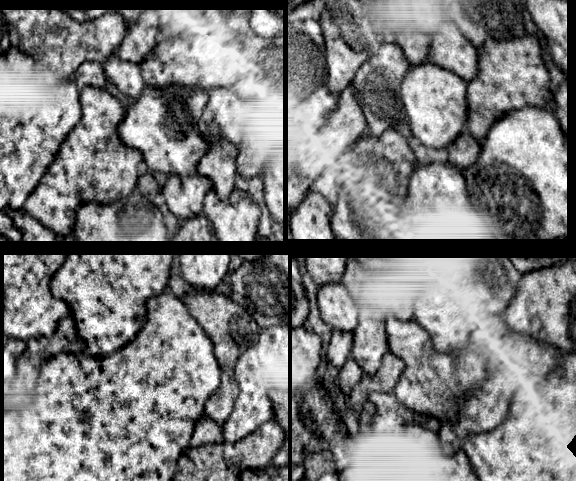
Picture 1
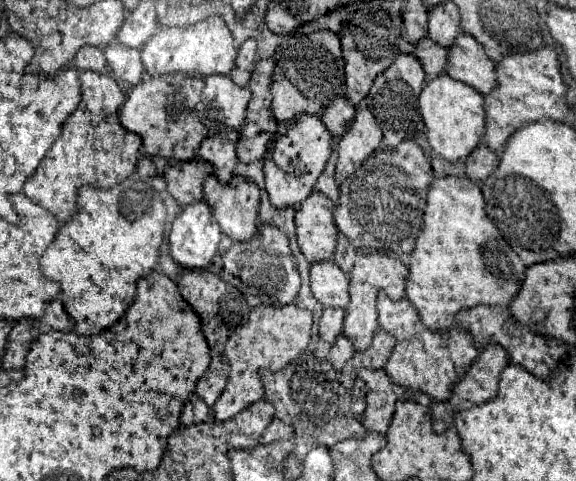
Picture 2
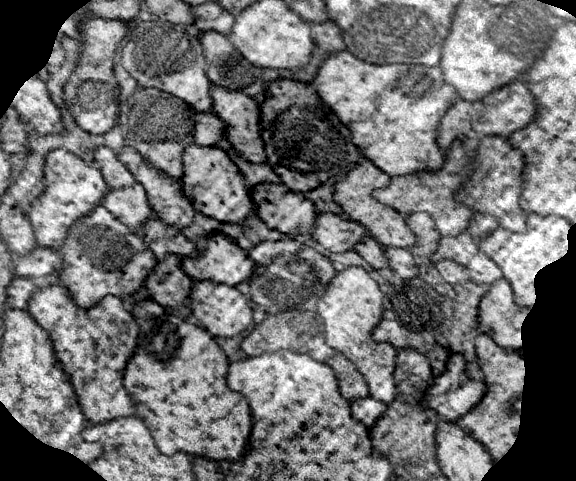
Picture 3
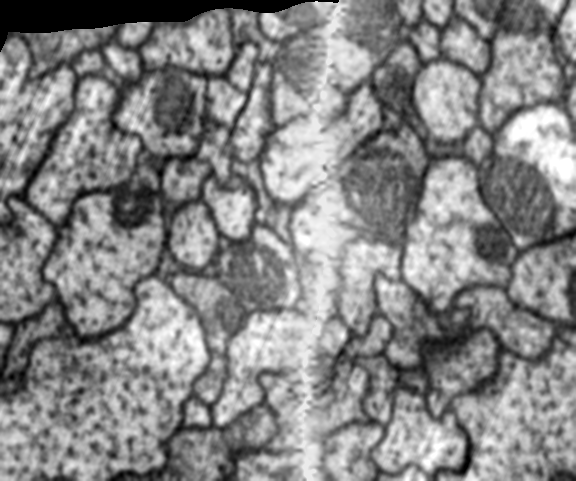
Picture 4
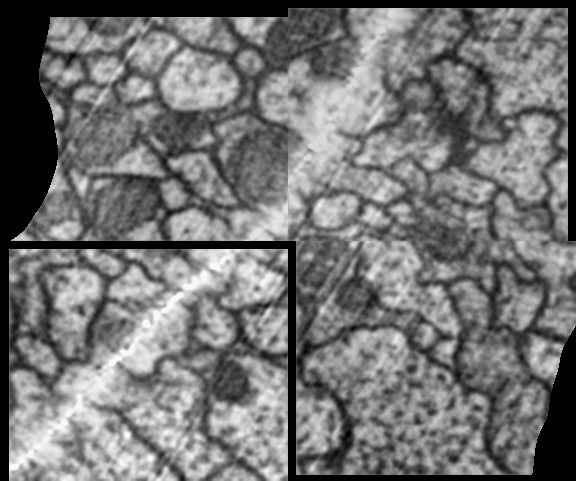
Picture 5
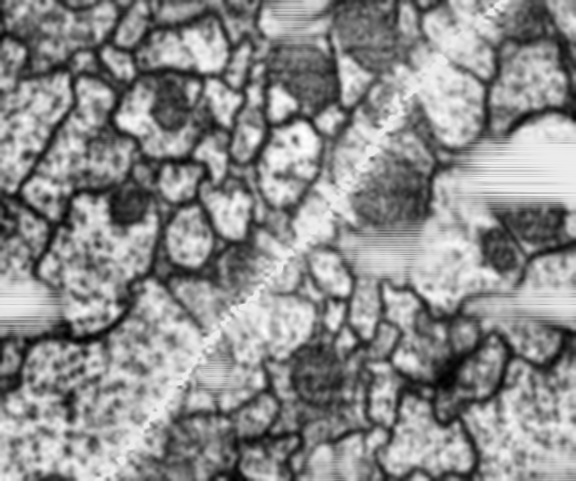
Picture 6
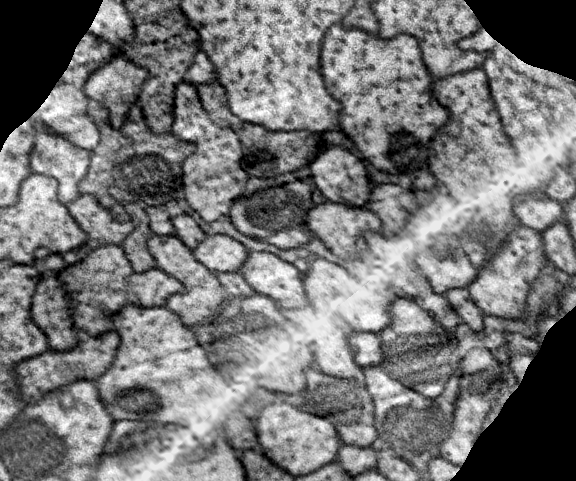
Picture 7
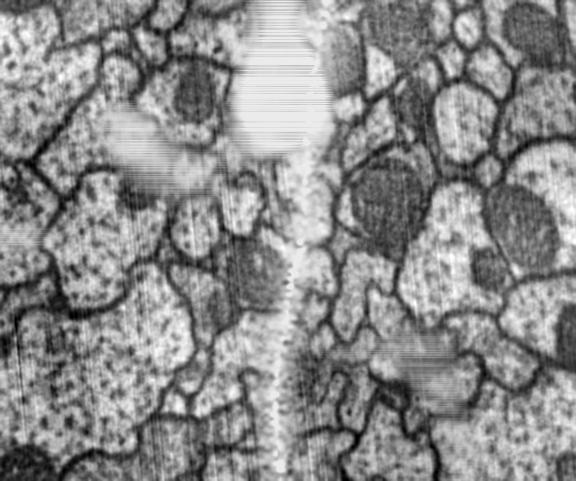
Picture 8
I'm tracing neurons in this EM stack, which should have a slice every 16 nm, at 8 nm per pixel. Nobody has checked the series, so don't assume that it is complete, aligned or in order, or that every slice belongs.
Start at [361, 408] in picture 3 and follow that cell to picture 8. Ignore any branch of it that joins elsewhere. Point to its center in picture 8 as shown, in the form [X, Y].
[174, 405]

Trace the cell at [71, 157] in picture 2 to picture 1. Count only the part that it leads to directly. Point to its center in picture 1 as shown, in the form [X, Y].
[94, 166]

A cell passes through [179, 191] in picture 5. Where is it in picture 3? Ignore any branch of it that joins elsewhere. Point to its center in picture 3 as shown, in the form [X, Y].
[209, 129]

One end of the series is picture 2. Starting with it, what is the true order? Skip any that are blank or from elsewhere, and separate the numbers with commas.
2, 7, 1, 6, 5, 8, 4, 3

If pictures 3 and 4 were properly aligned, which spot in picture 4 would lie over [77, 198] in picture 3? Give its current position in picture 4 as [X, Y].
[198, 53]

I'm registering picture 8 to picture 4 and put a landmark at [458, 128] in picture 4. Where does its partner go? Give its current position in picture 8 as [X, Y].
[470, 150]

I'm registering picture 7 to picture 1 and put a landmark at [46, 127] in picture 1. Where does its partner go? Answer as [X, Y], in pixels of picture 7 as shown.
[534, 139]

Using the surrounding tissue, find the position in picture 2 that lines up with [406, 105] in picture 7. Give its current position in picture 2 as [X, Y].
[98, 227]

